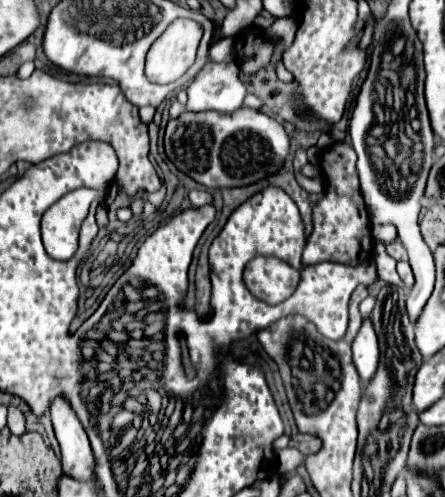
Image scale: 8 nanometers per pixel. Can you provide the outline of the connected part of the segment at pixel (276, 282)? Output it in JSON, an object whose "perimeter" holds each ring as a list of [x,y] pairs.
{"perimeter":[[[258,256],[246,264],[244,282],[256,298],[268,304],[278,304],[296,290],[300,272],[278,258]]]}

